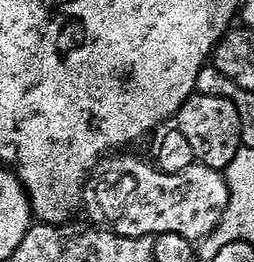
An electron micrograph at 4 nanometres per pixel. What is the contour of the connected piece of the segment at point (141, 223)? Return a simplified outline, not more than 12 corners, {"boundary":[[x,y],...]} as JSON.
{"boundary":[[193,164],[118,166],[136,185],[118,236],[199,240],[228,203],[227,177]]}

